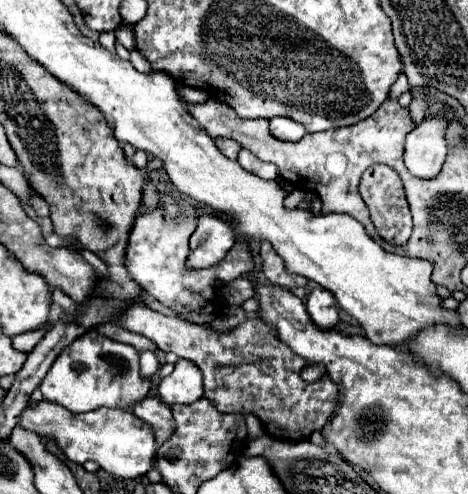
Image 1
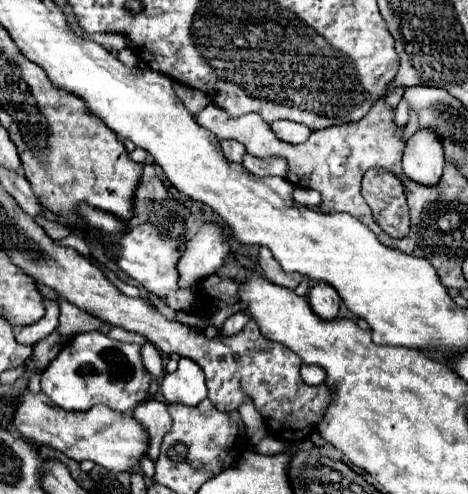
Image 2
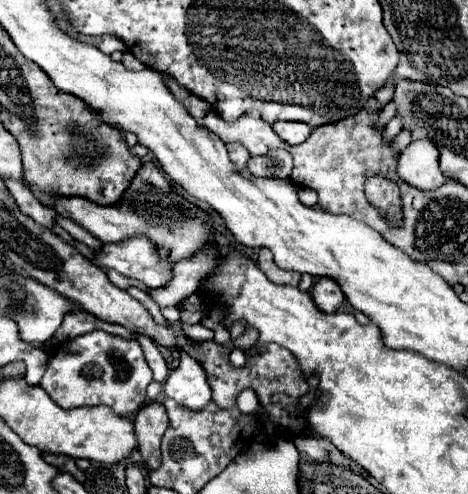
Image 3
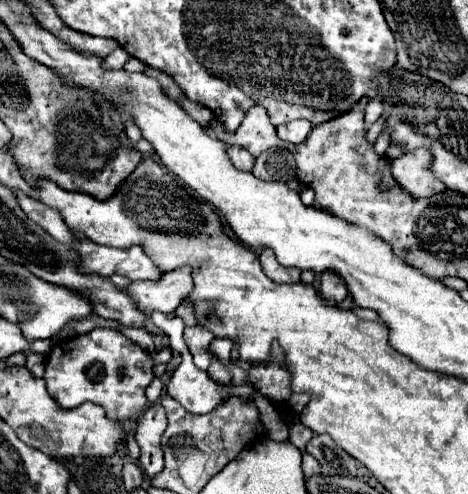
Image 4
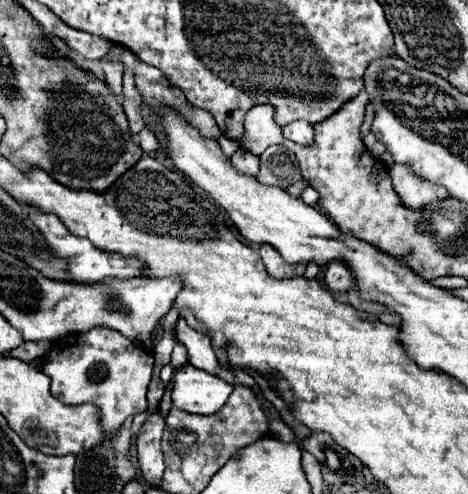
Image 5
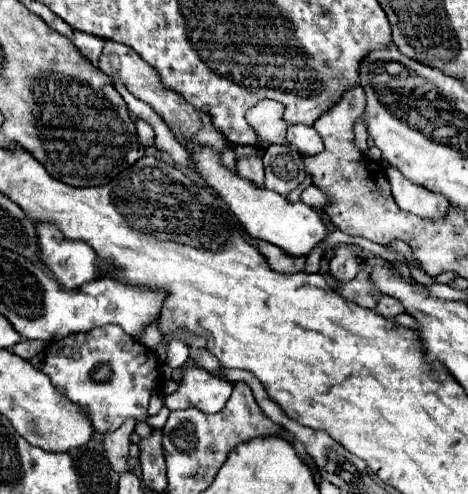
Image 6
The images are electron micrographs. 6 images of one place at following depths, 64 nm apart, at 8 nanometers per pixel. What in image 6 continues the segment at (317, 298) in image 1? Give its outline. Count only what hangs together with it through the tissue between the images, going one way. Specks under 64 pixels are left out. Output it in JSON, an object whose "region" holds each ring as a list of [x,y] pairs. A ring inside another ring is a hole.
{"region":[[[338,244],[338,248],[334,250],[334,256],[330,258],[330,276],[340,284],[350,282],[360,270],[354,248],[356,246],[350,246],[350,244]]]}

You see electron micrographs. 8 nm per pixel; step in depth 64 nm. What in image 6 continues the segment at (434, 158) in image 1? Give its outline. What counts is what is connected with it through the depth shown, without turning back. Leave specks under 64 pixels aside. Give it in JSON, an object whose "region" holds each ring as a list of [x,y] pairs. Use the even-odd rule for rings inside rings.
{"region":[[[394,166],[386,170],[386,176],[390,180],[394,200],[402,210],[430,220],[444,218],[444,212],[448,210],[448,200],[444,198],[444,194],[414,184]]]}

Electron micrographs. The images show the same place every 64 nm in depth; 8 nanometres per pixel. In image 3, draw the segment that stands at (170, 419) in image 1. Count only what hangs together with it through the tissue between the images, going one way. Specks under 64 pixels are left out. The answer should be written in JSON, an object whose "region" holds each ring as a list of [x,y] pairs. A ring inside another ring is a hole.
{"region":[[[150,400],[136,412],[134,418],[140,454],[152,470],[160,466],[160,438],[168,428],[168,414],[162,402]]]}

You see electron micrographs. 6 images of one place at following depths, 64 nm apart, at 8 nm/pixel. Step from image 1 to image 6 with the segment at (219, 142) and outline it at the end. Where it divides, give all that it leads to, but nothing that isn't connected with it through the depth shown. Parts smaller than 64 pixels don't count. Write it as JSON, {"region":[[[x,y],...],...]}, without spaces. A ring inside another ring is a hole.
{"region":[[[250,156],[250,158],[238,158],[236,160],[236,172],[240,176],[244,176],[246,180],[252,180],[254,184],[264,186],[264,168],[262,168],[262,160],[258,156]]]}

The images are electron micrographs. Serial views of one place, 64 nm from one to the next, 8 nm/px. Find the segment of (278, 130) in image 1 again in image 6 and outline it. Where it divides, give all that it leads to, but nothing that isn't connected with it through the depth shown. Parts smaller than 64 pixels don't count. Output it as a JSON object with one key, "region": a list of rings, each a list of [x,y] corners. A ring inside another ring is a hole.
{"region":[[[306,124],[288,126],[286,138],[302,154],[316,154],[316,152],[322,150],[322,140],[320,140],[318,132],[312,126],[306,126]]]}

